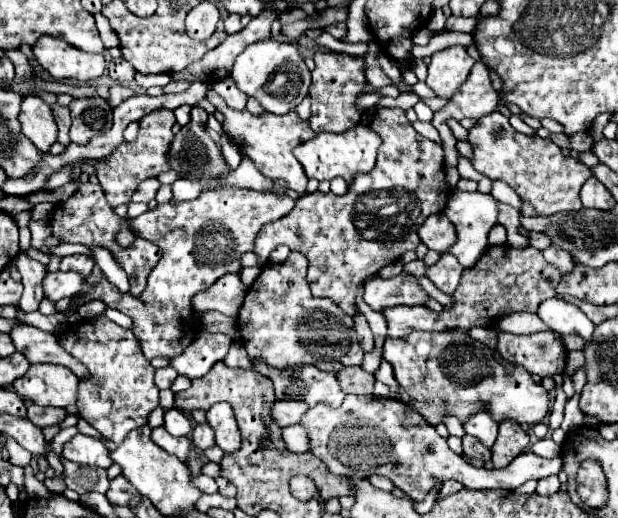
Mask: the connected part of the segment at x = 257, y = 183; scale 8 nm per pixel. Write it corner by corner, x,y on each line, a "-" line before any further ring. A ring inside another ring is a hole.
242,153
242,159
240,167
236,171
226,171
222,181
228,183
228,185
234,185
234,187
246,187
246,189
256,189
256,191
262,191
262,193
268,193
272,191
274,187
274,181
264,177
262,173
256,171
254,163
250,163
250,159
246,159
246,155

